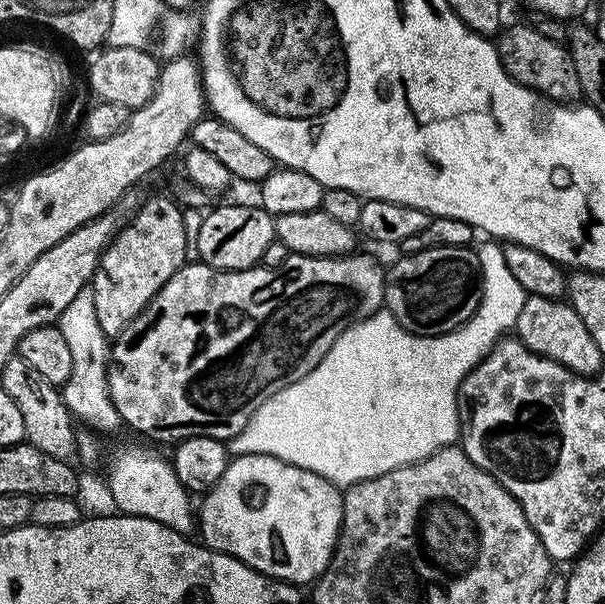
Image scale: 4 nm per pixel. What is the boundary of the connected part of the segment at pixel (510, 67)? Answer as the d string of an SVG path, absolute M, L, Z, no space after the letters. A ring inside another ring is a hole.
M526 23L509 27L501 32L496 43L498 56L502 59L507 73L516 82L523 83L524 86L532 88L547 99L553 99L555 103L573 104L577 100L574 98L582 95L582 86L580 77L576 77L576 65L572 61L569 50L563 44L561 47L556 40L549 39L544 32L537 31Z

